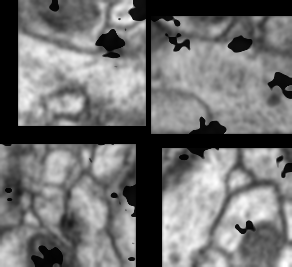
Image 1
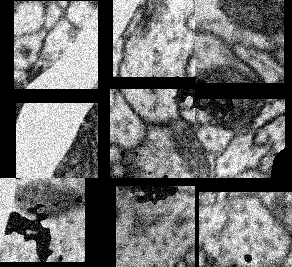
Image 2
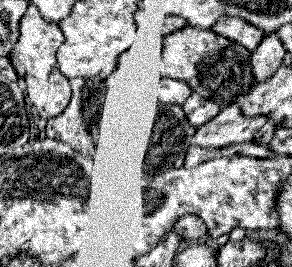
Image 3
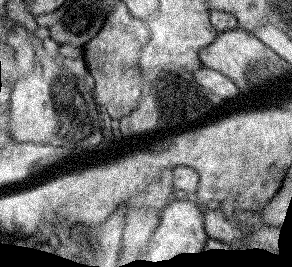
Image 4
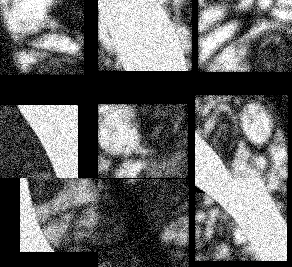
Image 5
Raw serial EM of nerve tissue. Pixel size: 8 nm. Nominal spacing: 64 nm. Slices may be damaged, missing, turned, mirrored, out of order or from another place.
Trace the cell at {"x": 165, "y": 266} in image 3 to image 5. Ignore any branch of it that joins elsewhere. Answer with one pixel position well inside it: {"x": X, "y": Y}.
{"x": 53, "y": 233}

